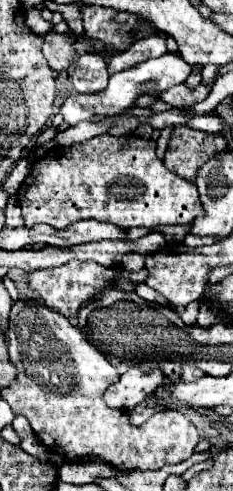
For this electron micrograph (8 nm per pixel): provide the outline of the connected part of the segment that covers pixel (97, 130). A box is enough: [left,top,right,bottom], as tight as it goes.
[54,119,112,147]

